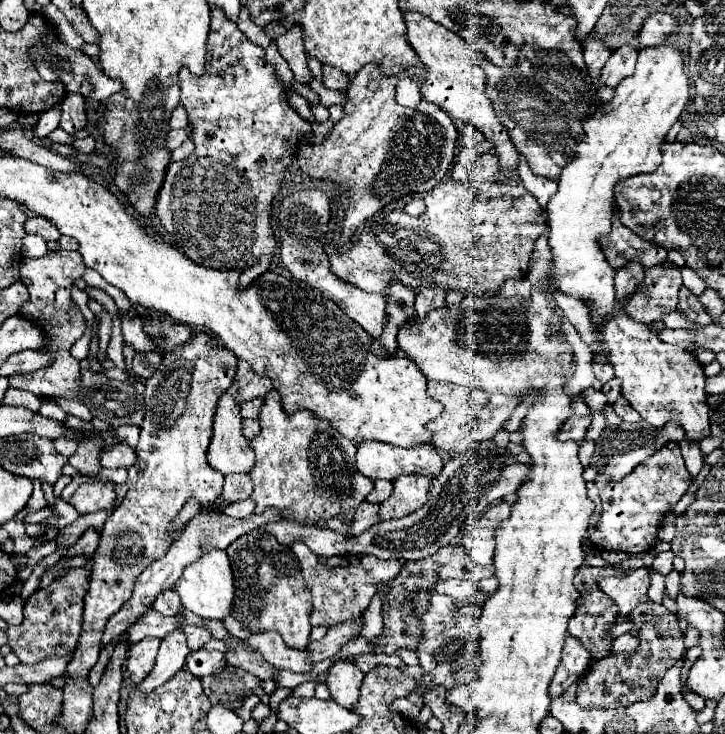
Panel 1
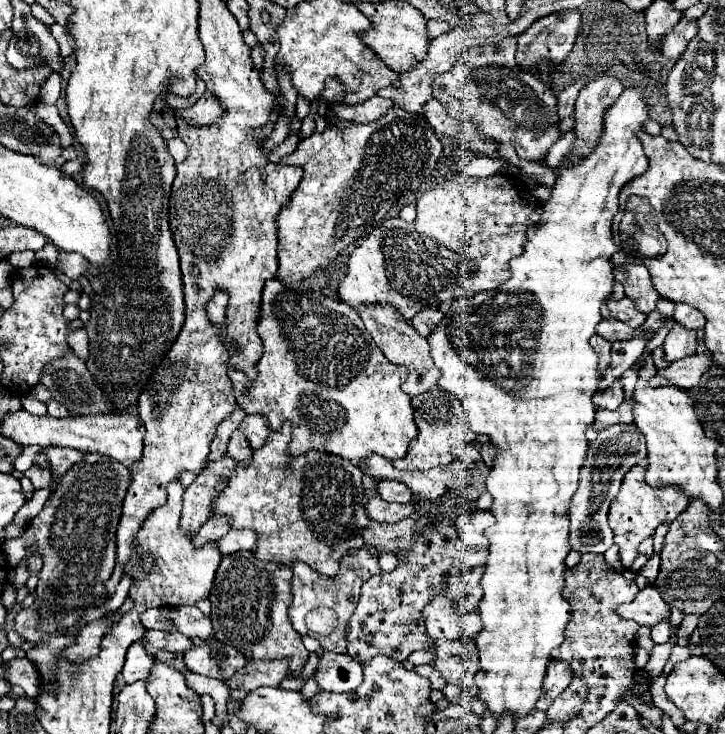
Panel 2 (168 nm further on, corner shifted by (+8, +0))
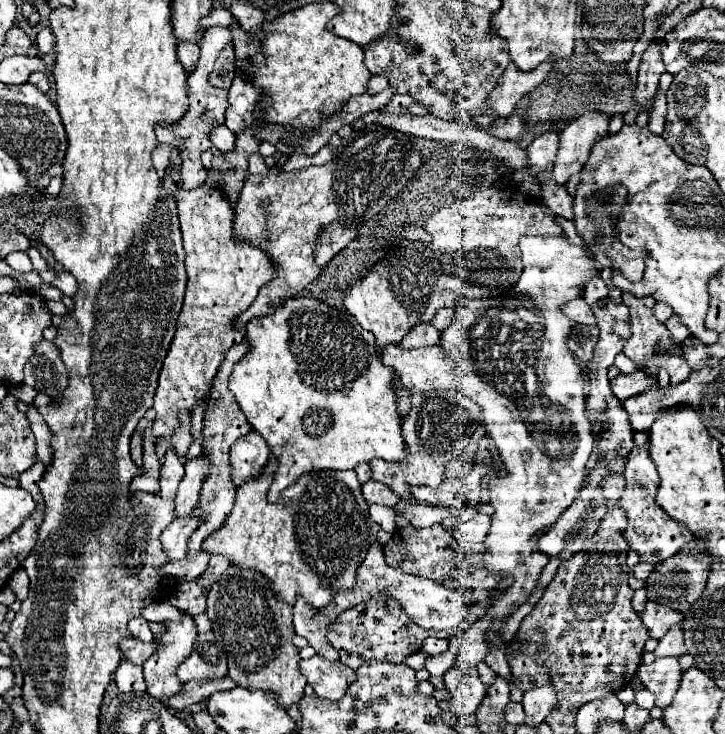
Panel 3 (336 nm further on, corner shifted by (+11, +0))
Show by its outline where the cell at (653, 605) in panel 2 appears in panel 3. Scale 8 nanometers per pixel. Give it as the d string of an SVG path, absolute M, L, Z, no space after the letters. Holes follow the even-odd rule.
M646 601L646 607L640 613L640 619L642 619L644 627L648 629L650 637L660 639L672 625L676 625L676 623L682 621L682 613L672 611L670 607L664 607L660 603Z

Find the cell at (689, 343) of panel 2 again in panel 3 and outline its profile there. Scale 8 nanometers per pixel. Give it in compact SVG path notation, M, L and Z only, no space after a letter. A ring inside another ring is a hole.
M668 353L666 355L666 369L670 373L670 383L680 383L680 381L688 379L688 375L692 371L688 367L688 363L684 363L682 355L678 355L678 353Z

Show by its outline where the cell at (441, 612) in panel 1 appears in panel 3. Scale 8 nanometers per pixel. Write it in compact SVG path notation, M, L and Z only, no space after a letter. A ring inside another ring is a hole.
M468 663L452 665L444 673L442 679L446 683L446 689L452 695L450 709L454 715L466 717L466 715L472 715L480 707L482 697L486 695L486 689L484 689L474 665L468 665Z

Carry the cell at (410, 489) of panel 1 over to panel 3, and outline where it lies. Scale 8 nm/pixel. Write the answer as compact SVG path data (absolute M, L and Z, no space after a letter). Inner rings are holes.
M374 479L362 485L362 495L368 503L378 503L378 505L388 505L388 507L396 507L400 503L400 495L392 493L390 487Z

